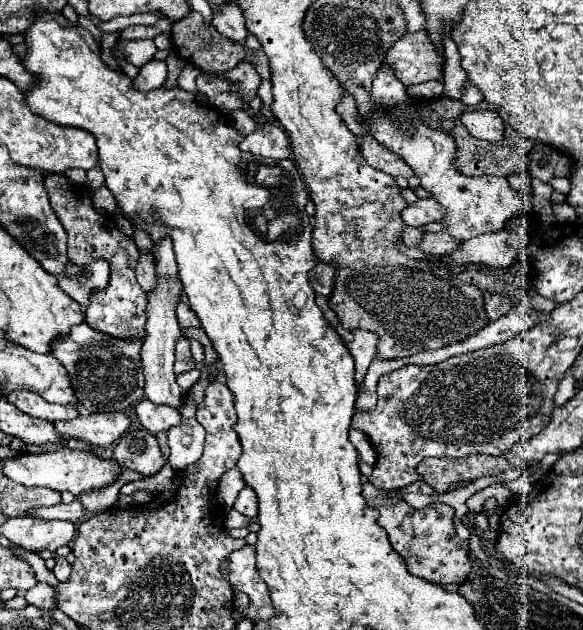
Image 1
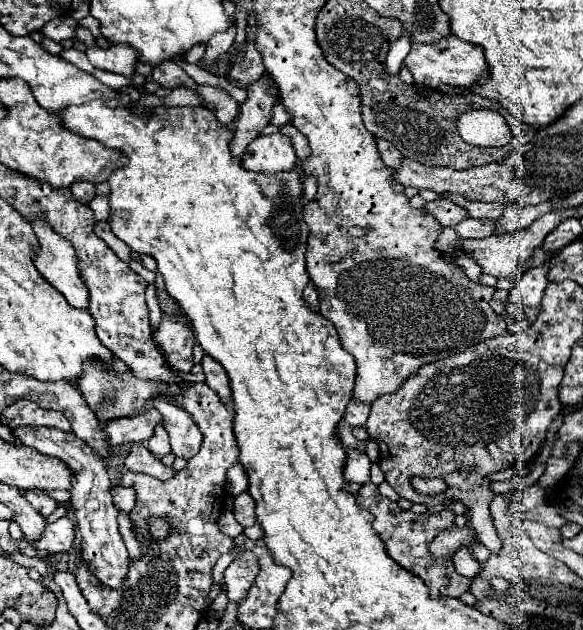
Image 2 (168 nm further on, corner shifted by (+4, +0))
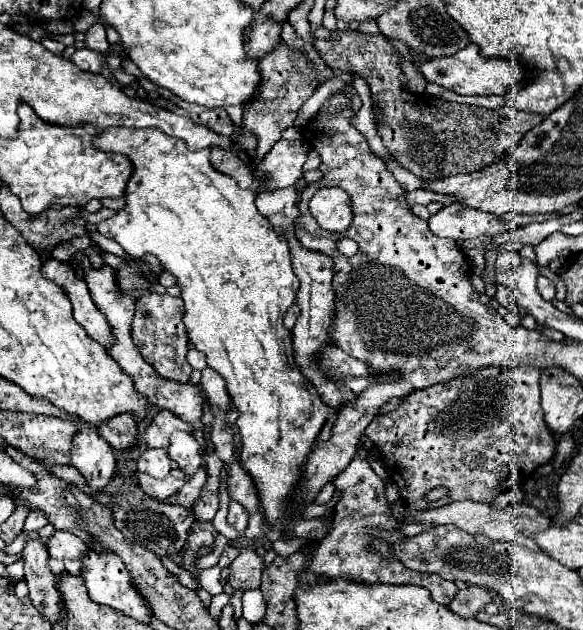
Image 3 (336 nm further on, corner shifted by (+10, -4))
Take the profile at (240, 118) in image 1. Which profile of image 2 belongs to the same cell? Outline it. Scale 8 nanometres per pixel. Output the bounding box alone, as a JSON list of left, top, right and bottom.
[270,104,291,125]

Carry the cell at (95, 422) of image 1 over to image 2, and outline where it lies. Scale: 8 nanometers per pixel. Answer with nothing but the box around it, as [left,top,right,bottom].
[105,408,161,446]

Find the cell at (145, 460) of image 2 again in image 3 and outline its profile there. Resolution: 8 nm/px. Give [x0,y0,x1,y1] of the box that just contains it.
[137,472,185,500]

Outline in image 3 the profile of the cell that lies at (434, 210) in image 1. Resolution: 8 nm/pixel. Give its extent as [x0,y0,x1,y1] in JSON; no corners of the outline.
[427,202,523,240]

